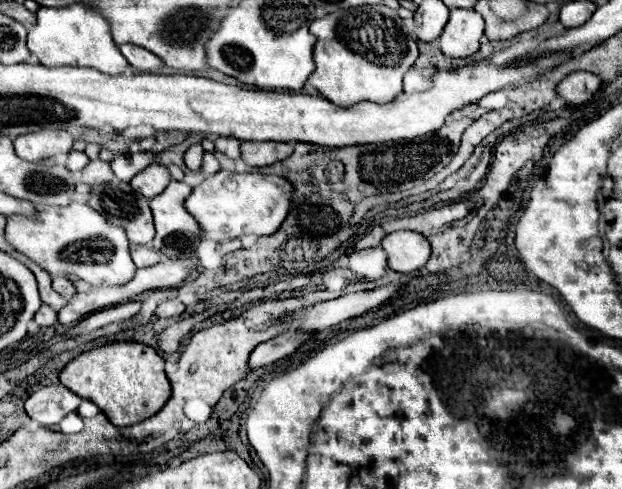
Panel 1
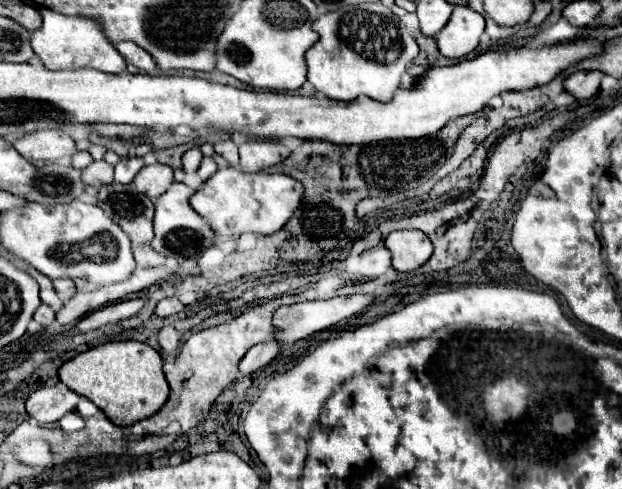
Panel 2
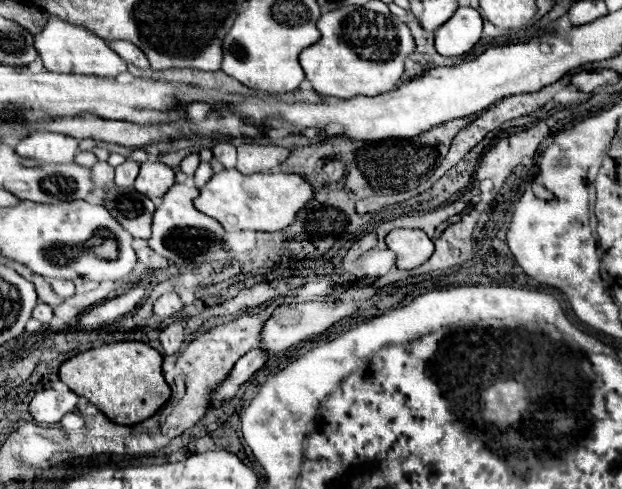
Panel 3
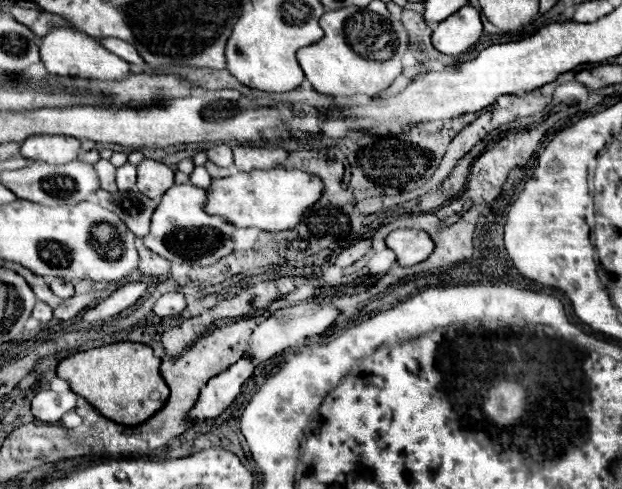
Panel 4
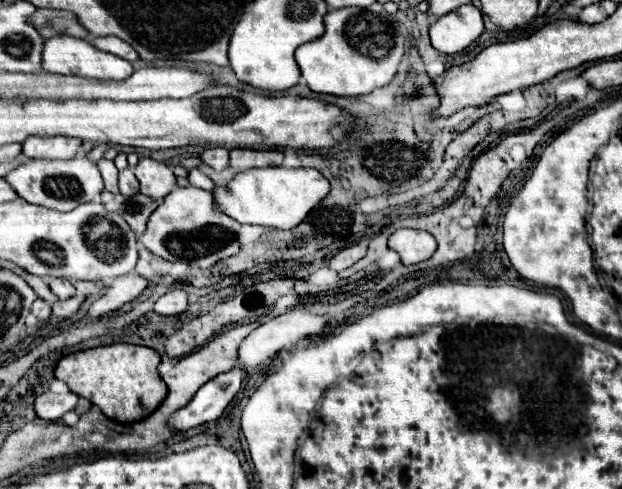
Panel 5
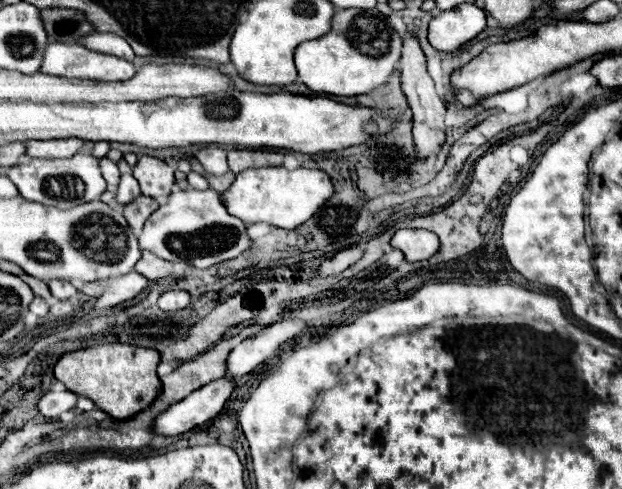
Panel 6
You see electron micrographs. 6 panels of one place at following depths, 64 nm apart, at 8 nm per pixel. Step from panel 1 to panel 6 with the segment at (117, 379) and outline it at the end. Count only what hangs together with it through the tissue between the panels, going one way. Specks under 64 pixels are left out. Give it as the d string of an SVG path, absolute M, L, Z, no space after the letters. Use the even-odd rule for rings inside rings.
M104 344L64 354L58 360L54 374L70 392L90 398L98 408L116 420L128 420L128 416L136 416L136 412L142 412L152 404L152 400L156 400L156 396L160 396L162 382L156 374L158 362L160 354L152 348Z

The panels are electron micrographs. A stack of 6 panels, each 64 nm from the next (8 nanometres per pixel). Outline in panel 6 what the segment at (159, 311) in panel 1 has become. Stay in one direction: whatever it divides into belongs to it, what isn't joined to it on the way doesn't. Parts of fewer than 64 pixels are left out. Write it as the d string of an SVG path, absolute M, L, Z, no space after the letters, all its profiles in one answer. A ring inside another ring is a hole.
M170 290L158 298L158 308L162 312L178 312L190 304L190 296L184 290Z

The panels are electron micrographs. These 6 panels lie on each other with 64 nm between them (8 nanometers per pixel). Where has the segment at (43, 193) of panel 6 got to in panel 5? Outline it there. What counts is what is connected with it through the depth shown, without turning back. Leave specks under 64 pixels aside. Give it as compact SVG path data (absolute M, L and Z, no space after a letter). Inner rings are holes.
M84 156L74 160L28 160L26 164L8 172L4 180L26 202L40 204L46 208L56 208L56 210L72 210L78 204L90 202L98 198L100 192L104 192L104 182L96 168L96 162L90 162Z

